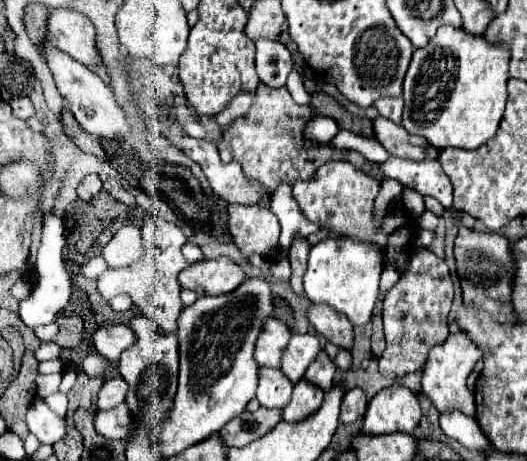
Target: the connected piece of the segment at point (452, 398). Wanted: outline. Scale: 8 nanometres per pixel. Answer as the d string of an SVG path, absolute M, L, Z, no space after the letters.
M459 330L455 334L449 334L449 338L431 348L429 352L429 360L423 368L423 392L425 396L435 404L435 408L439 412L443 410L461 410L467 416L475 416L475 396L471 392L467 392L465 380L471 374L471 370L475 368L475 364L481 360L483 352L479 348L479 344L469 336L469 332Z

